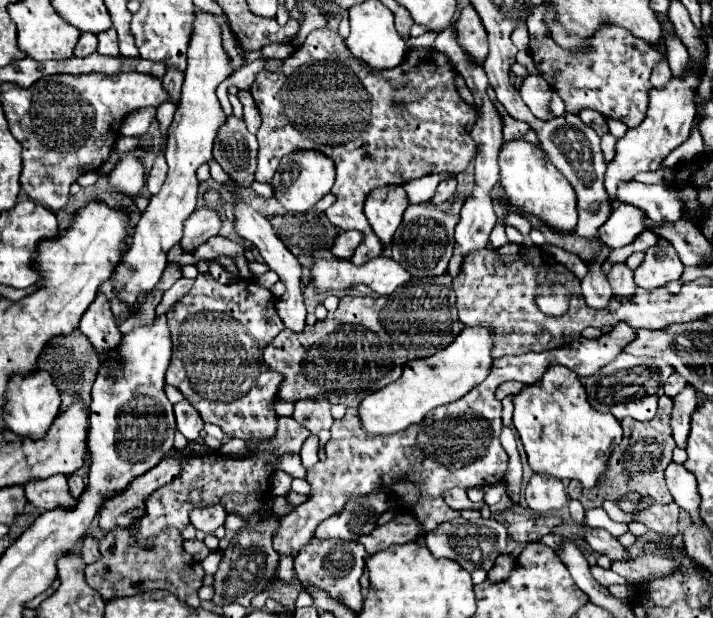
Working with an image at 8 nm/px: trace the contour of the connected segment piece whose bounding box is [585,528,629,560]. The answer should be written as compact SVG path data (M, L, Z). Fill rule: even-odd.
M589 528L585 532L585 542L599 554L609 556L611 560L627 560L627 550L603 528Z

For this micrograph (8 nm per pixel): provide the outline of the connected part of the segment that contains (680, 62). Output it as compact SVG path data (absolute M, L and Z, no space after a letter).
M667 34L665 38L667 38L665 40L665 44L667 44L667 62L669 62L669 68L671 68L673 76L675 78L685 76L687 66L689 66L687 48L683 48L683 42L675 34Z

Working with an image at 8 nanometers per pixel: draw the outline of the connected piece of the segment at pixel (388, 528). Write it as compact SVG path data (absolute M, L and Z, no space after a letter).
M399 512L395 520L391 520L389 524L377 528L373 534L361 536L357 542L363 544L367 548L367 554L373 556L379 550L385 550L393 544L407 544L413 542L421 532L419 524L415 522L415 518L409 512Z

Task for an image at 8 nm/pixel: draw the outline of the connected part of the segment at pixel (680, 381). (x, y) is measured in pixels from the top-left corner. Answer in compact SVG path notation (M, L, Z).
M671 374L671 376L667 378L667 382L665 382L664 393L669 398L674 398L685 386L687 386L685 378L681 378L679 374Z

